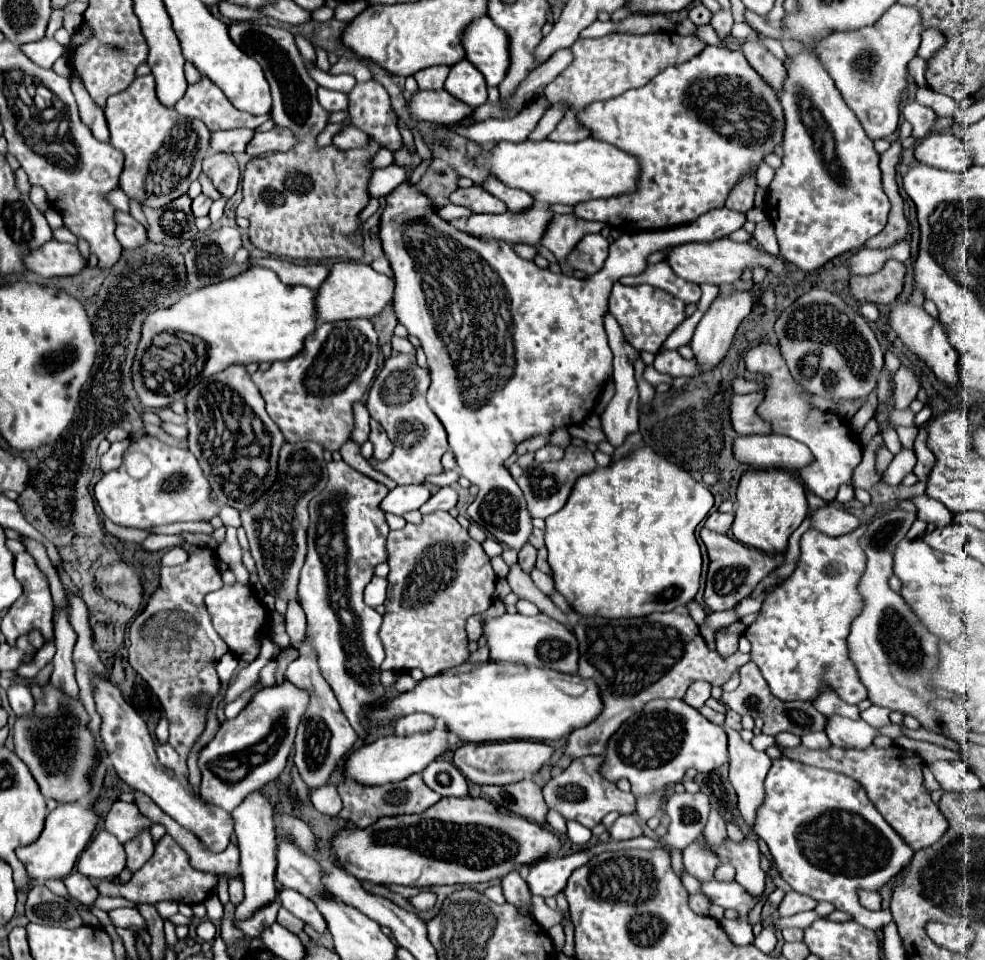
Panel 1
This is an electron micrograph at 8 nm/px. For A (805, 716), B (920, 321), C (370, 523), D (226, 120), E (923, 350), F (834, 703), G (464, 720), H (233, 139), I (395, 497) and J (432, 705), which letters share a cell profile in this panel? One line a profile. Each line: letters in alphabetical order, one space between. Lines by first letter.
A
B E
C
D
F
G J
H
I

